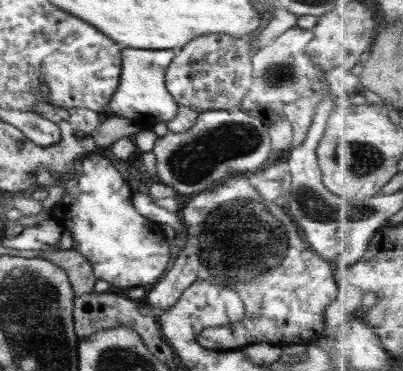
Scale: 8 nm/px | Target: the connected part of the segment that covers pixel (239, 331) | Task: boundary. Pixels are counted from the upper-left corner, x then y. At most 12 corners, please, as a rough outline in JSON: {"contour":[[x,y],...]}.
{"contour":[[233,176],[181,207],[187,243],[147,288],[232,289],[205,349],[305,345],[349,301],[287,209]]}

